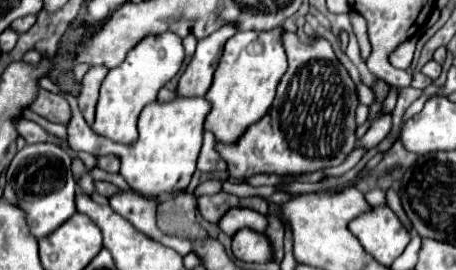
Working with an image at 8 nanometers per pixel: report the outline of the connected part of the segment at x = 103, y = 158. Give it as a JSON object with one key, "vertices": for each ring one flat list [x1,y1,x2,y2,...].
{"vertices":[[97,155,97,167,103,171,109,171,109,173,119,173,121,161,115,155]]}

